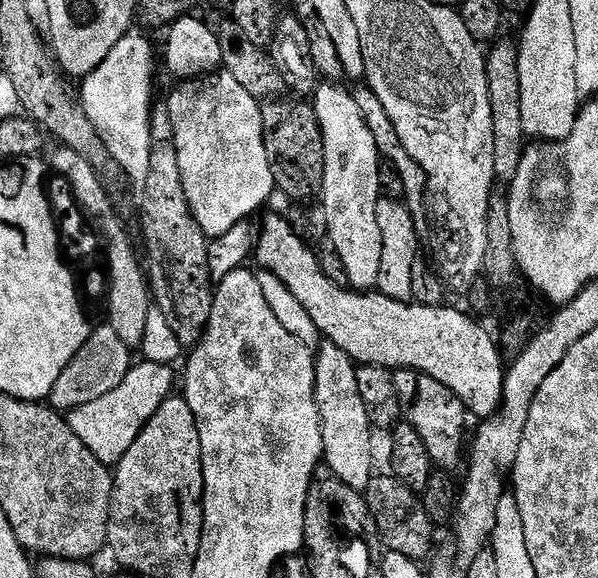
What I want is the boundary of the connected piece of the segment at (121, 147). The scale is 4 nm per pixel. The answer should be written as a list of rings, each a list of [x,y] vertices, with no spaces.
[[[137,31],[127,33],[112,51],[108,51],[108,59],[89,73],[81,85],[80,104],[105,143],[111,162],[115,166],[118,164],[134,183],[141,183],[148,175],[148,163],[152,160],[150,149],[154,146],[150,130],[150,110],[156,100],[154,49],[149,39],[141,37]]]

